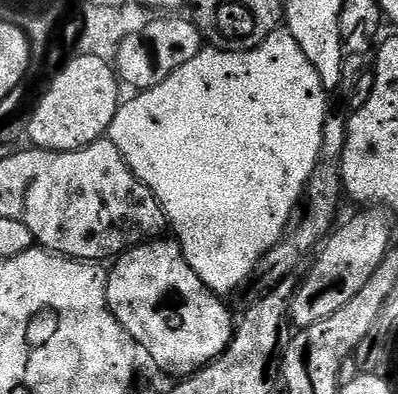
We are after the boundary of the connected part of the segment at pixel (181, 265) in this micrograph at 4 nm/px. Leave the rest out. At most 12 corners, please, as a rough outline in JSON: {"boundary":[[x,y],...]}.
{"boundary":[[173,238],[106,277],[112,314],[162,372],[194,375],[236,316]]}

